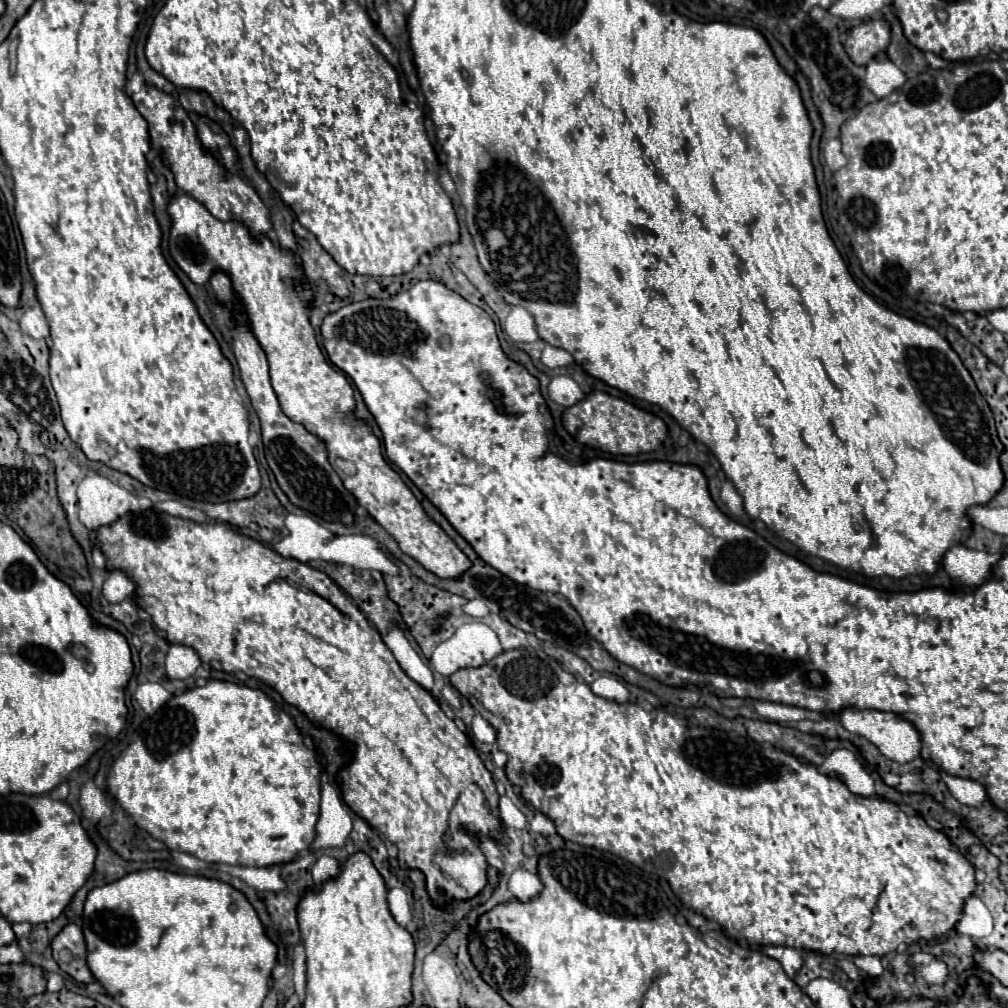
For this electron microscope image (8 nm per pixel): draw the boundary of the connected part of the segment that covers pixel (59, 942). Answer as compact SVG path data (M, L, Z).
M68 924L62 928L62 932L52 940L52 950L58 966L76 982L94 982L94 976L86 964L86 940L76 924Z

